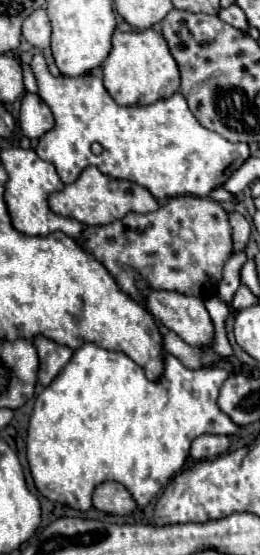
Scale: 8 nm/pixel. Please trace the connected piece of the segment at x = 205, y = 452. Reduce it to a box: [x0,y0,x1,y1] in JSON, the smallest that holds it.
[190,436,230,460]

